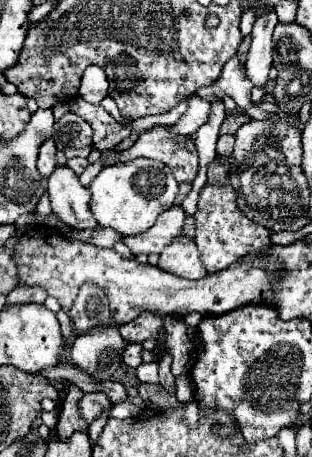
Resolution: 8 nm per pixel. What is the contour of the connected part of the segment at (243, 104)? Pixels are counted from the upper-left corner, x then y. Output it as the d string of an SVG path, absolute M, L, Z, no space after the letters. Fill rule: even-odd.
M234 56L224 64L220 78L214 84L210 84L210 86L206 86L206 88L202 88L198 92L208 100L212 100L212 96L216 96L216 98L230 96L238 104L238 108L244 114L248 114L250 118L262 121L270 119L269 112L260 110L258 106L252 104L250 90L252 90L250 80L246 80L246 74L244 74L244 70L240 66L238 56Z

